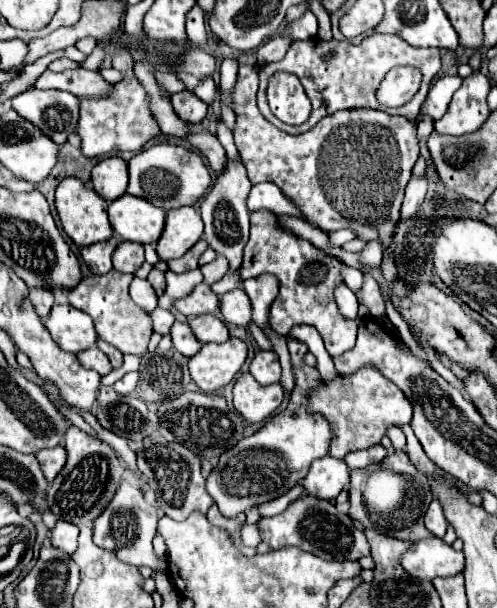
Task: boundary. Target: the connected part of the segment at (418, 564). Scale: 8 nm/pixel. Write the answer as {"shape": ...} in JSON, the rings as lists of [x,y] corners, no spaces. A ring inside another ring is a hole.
{"shape":[[[438,537],[412,543],[412,549],[402,553],[400,565],[412,577],[432,581],[436,577],[454,577],[464,569],[464,553],[454,551]]]}

